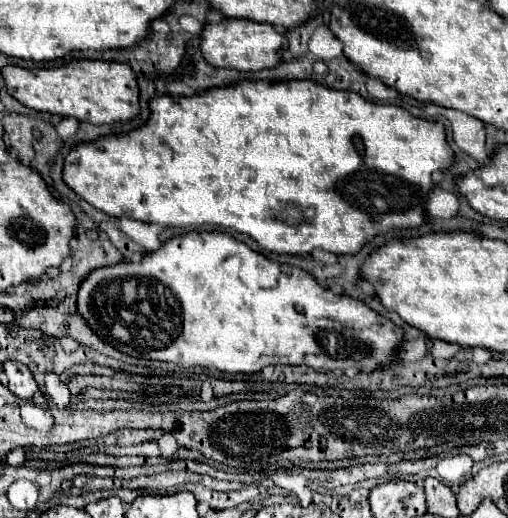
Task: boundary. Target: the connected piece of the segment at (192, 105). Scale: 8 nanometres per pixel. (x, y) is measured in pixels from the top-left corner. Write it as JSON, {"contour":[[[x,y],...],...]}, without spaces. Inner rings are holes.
{"contour":[[[241,81],[231,87],[215,87],[201,95],[163,95],[151,99],[151,117],[143,127],[119,137],[99,137],[91,143],[77,145],[65,159],[65,183],[87,203],[111,217],[129,217],[145,223],[161,223],[167,227],[231,227],[253,237],[261,247],[275,253],[305,255],[313,249],[323,249],[335,255],[355,255],[369,239],[389,229],[411,229],[427,223],[425,201],[435,187],[433,173],[445,171],[455,163],[455,153],[447,143],[445,127],[439,121],[427,121],[411,115],[397,105],[377,105],[353,91],[327,89],[315,81]],[[313,207],[315,215],[305,217],[305,209]]]}

